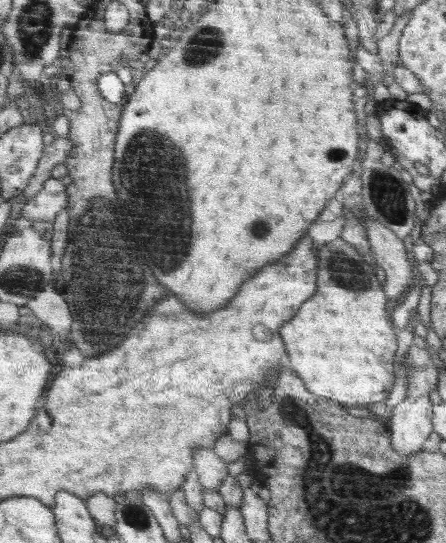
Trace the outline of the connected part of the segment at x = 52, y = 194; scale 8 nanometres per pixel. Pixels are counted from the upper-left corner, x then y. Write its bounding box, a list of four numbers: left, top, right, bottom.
[22,177,67,223]

